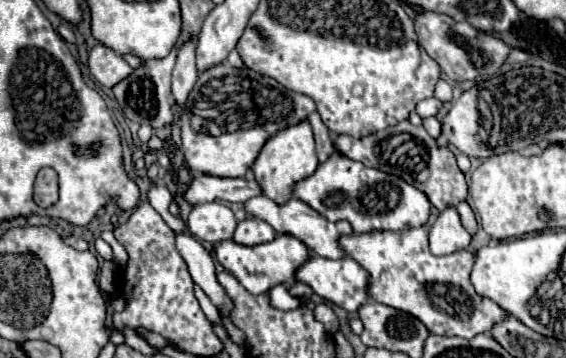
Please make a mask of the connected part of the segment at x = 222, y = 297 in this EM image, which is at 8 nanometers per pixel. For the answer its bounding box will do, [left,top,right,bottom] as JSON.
[175,230,233,318]

